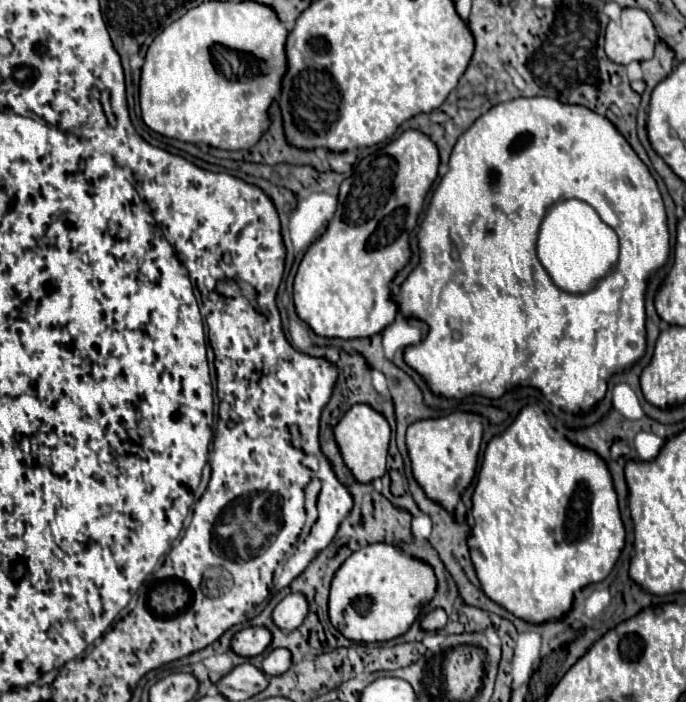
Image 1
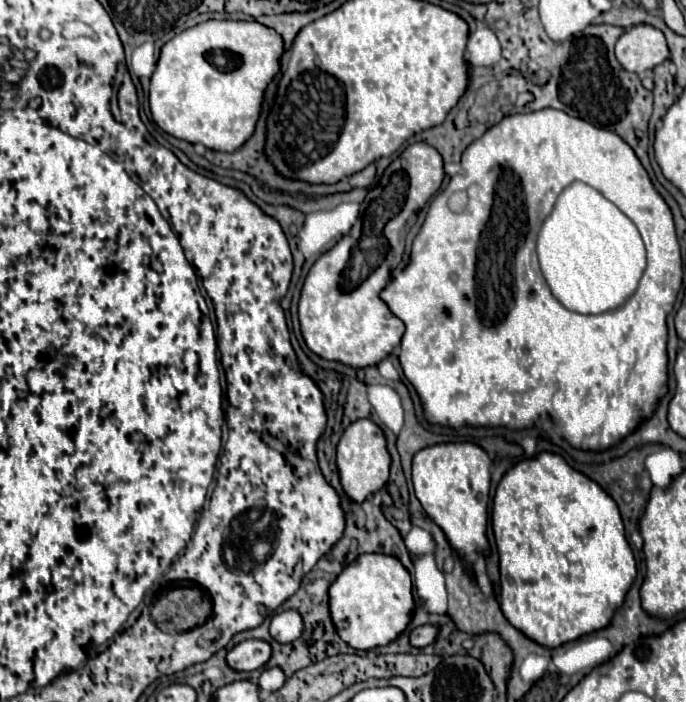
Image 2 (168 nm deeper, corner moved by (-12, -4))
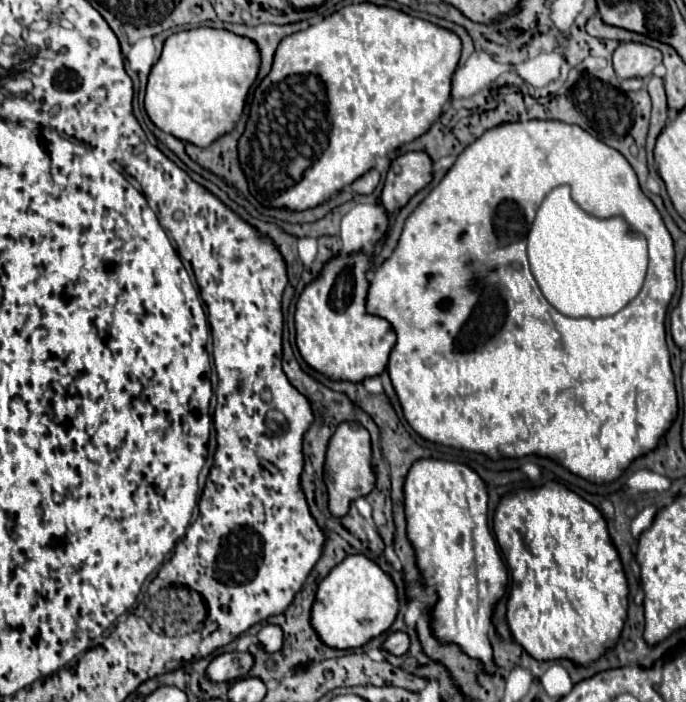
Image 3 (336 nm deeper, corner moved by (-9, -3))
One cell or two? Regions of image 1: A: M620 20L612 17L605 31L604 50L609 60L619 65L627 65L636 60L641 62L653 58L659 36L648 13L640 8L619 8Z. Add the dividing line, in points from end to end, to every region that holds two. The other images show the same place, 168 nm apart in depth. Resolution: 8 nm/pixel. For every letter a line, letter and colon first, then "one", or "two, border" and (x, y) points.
A: one

